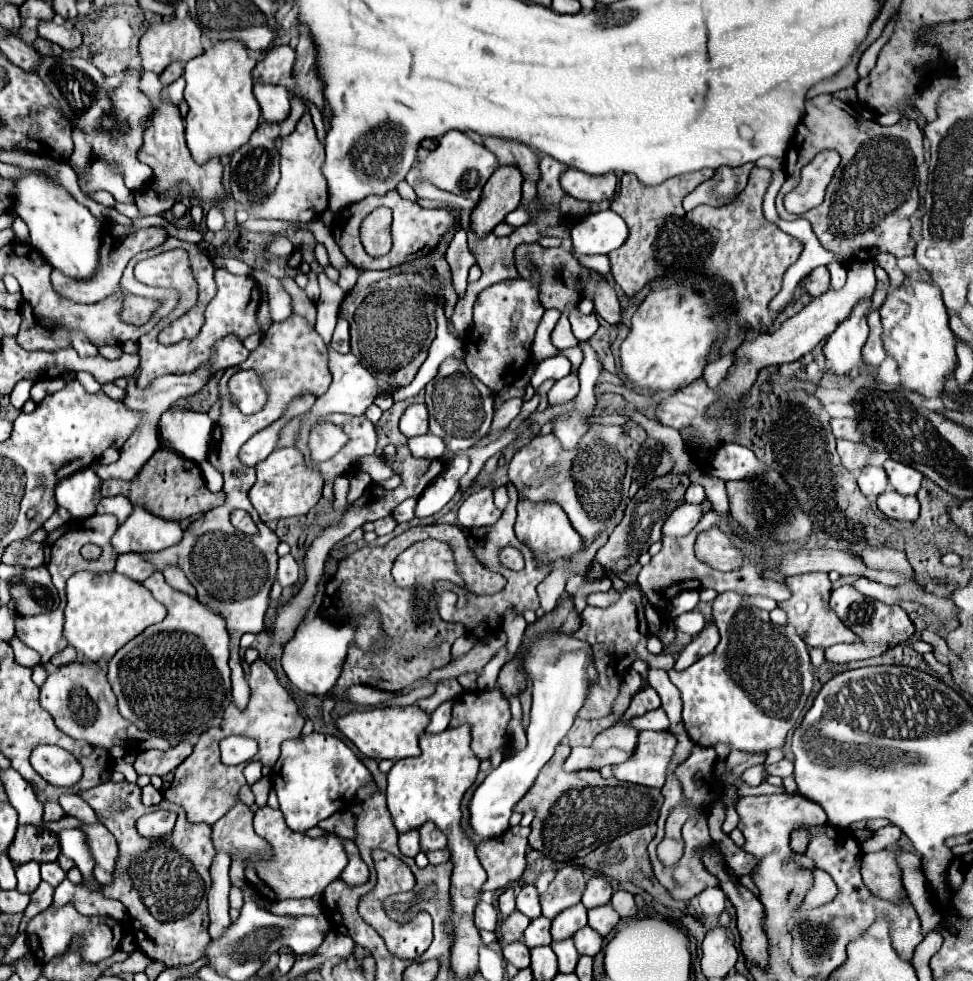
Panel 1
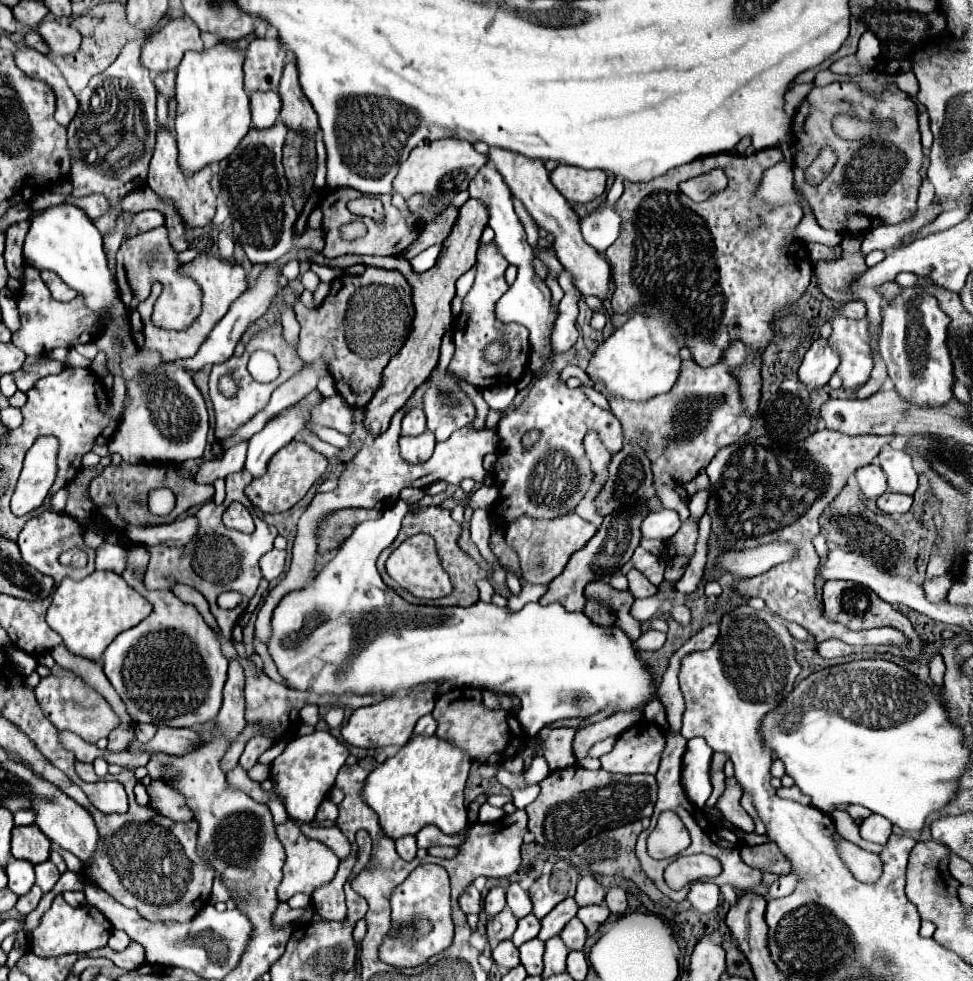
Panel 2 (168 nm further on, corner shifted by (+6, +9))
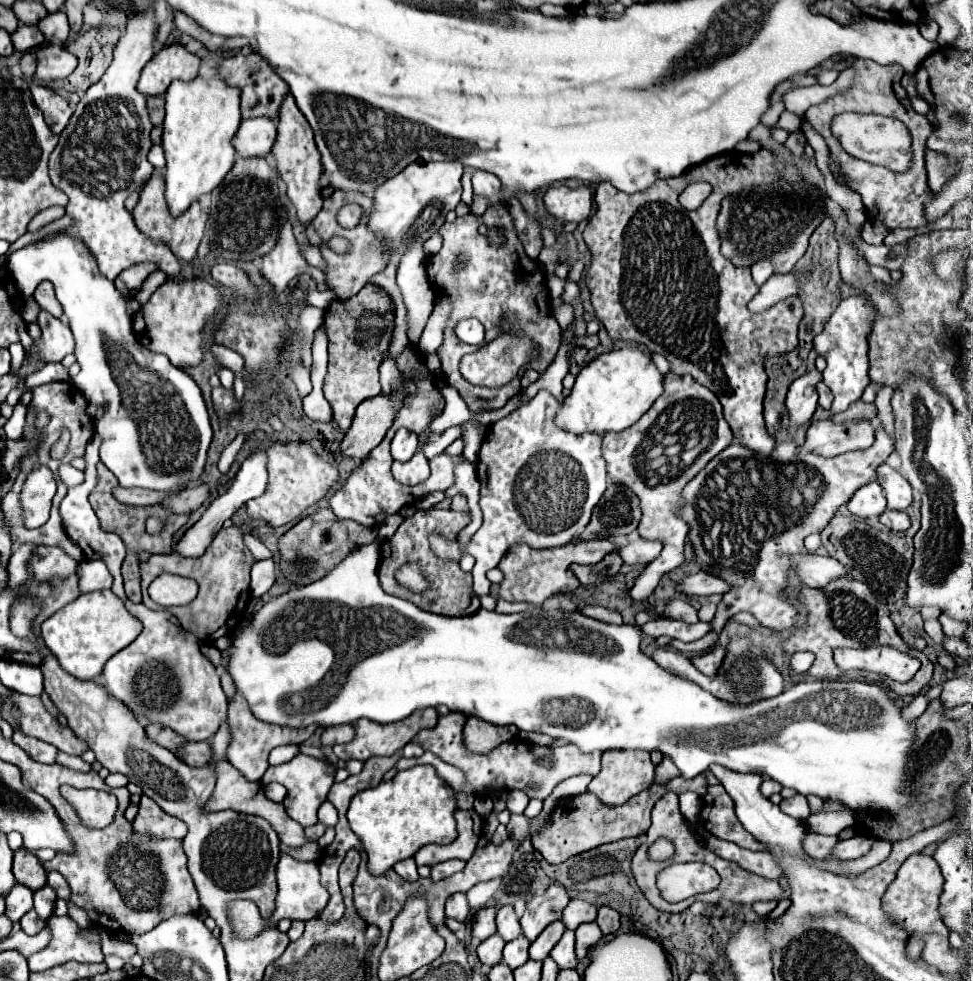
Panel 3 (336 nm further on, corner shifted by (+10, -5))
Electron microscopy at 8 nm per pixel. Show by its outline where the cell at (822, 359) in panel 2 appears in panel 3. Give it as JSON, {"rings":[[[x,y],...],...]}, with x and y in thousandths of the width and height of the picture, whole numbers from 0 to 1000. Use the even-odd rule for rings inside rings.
{"rings":[[[837,376],[812,392],[812,399],[808,403],[808,417],[810,417],[814,437],[820,437],[826,431],[830,431],[835,421],[839,419],[839,413],[841,413],[839,390],[843,386],[845,386],[845,380]]]}

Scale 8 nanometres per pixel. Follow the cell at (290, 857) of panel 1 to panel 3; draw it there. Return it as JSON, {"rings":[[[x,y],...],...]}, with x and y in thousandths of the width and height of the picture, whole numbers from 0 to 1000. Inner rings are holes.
{"rings":[[[296,870],[288,874],[286,884],[286,912],[284,912],[284,927],[282,933],[273,939],[271,945],[282,945],[286,943],[288,937],[298,937],[298,939],[317,939],[321,935],[327,935],[329,929],[335,925],[339,912],[337,908],[329,902],[329,888],[327,882],[323,878],[304,878],[302,874],[298,874]]]}

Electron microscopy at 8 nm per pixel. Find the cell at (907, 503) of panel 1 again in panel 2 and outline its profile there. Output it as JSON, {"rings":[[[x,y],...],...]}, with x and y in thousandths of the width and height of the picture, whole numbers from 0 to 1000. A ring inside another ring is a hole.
{"rings":[[[911,501],[909,505],[904,505],[900,509],[900,515],[904,521],[913,523],[913,525],[925,525],[931,523],[937,517],[937,507],[935,505],[925,505],[919,501]]]}

